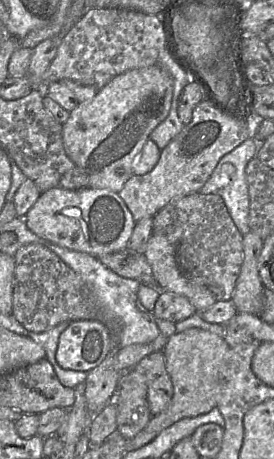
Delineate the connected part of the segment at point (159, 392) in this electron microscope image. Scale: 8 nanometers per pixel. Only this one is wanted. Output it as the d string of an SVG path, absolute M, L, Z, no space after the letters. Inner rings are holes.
M162 351L148 354L133 369L146 377L147 400L152 416L164 411L171 402L174 388Z

